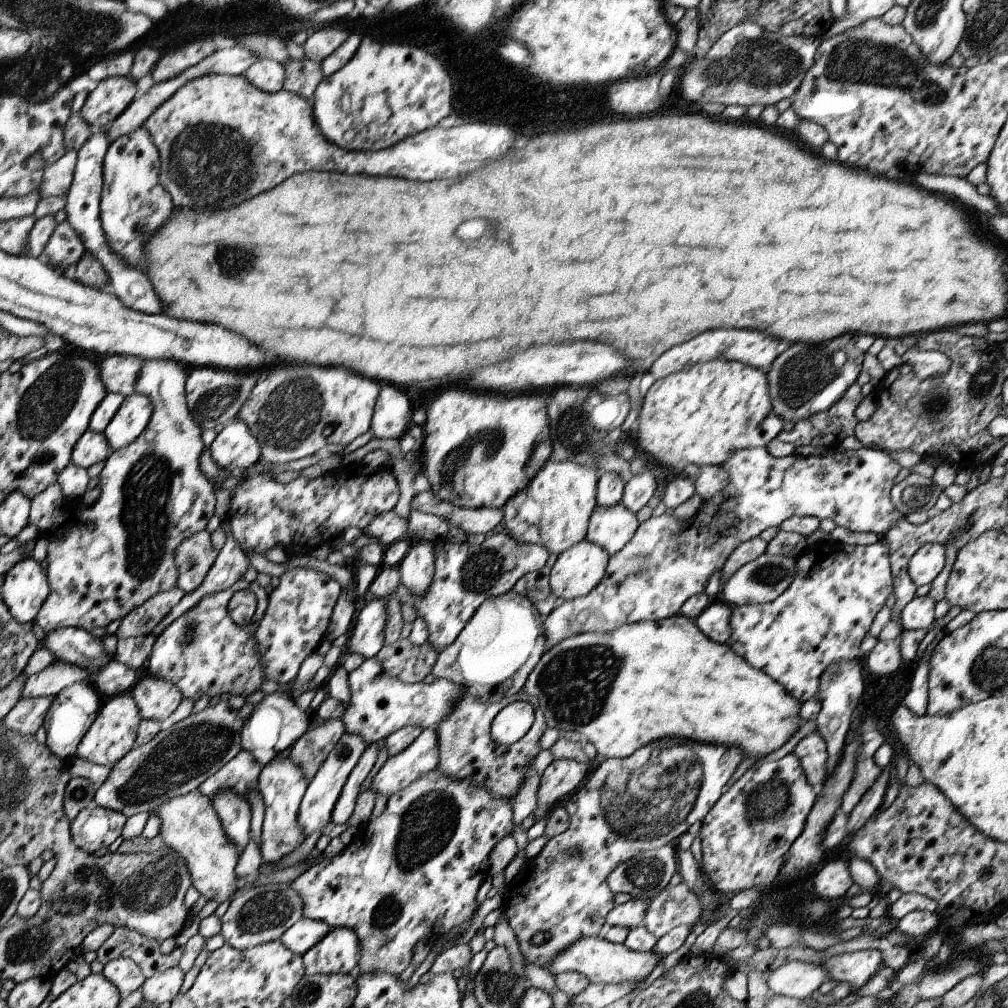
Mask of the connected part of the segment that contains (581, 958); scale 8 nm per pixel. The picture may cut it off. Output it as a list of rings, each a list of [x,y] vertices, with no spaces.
[[[597,936],[580,938],[576,944],[570,944],[552,964],[548,966],[550,973],[574,970],[588,976],[590,983],[598,984],[626,984],[626,982],[644,982],[652,970],[660,963],[660,957],[653,951],[632,952],[624,943],[613,943]]]

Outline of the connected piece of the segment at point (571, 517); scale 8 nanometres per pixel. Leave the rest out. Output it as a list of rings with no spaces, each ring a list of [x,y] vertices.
[[[548,460],[532,482],[503,506],[504,516],[500,523],[505,526],[504,534],[516,542],[544,546],[548,554],[557,556],[586,540],[590,517],[596,508],[599,477],[596,468],[586,468],[576,462]]]

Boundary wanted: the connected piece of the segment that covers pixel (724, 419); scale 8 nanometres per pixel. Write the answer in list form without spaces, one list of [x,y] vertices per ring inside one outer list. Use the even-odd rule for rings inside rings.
[[[731,360],[698,363],[658,379],[645,394],[638,420],[639,429],[632,436],[635,446],[640,452],[650,454],[661,466],[671,468],[679,475],[684,474],[684,468],[689,464],[697,464],[698,467],[721,465],[733,452],[766,447],[770,440],[781,433],[785,424],[773,411],[766,373]]]

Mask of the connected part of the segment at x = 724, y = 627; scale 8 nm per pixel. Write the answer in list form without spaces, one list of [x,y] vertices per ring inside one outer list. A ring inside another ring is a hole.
[[[717,599],[712,601],[694,621],[702,634],[710,640],[718,644],[727,644],[728,638],[732,636],[732,611],[733,606]]]

